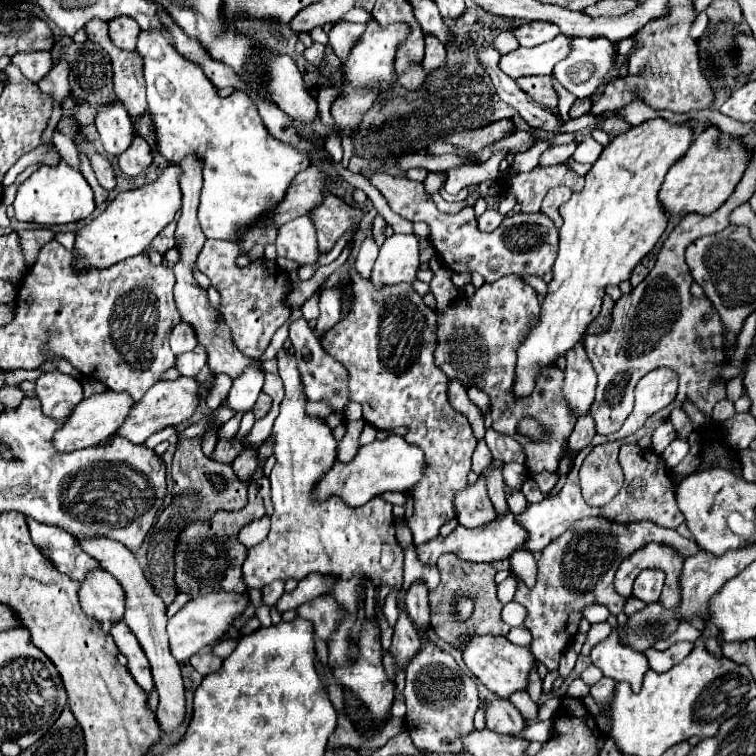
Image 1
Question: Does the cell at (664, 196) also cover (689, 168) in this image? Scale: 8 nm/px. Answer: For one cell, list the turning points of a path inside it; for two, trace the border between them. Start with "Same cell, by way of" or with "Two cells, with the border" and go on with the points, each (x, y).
Same cell, by way of (668, 195)

